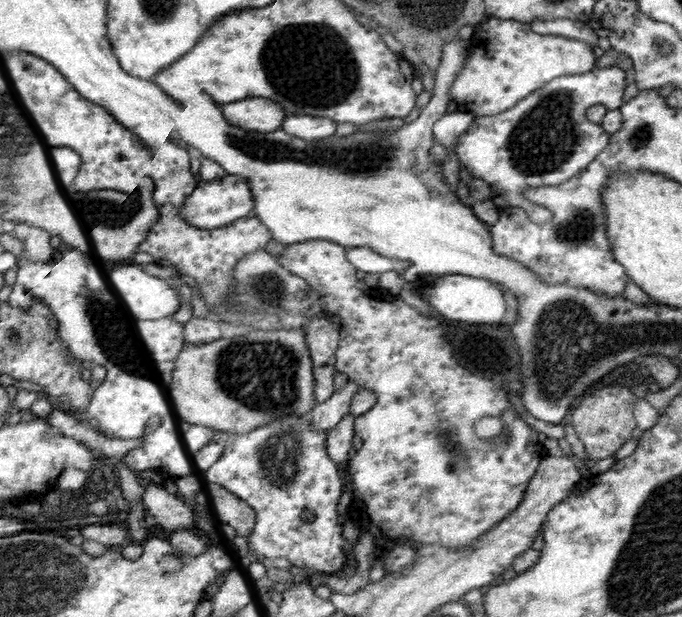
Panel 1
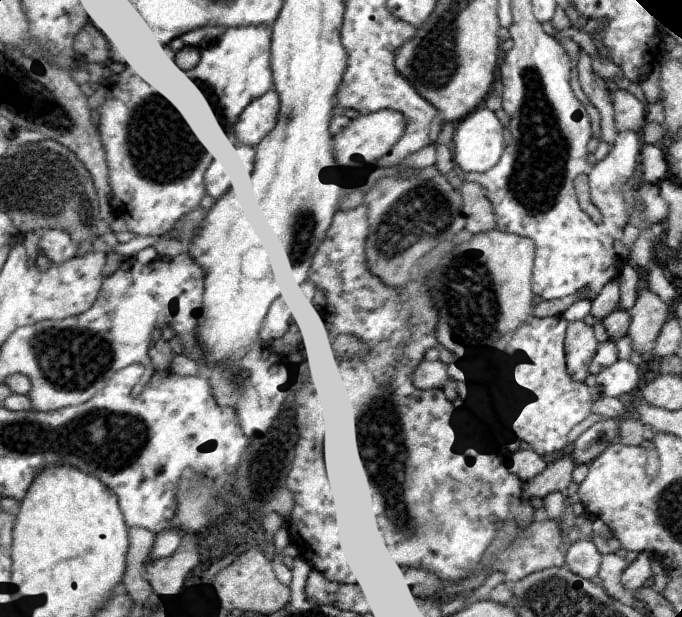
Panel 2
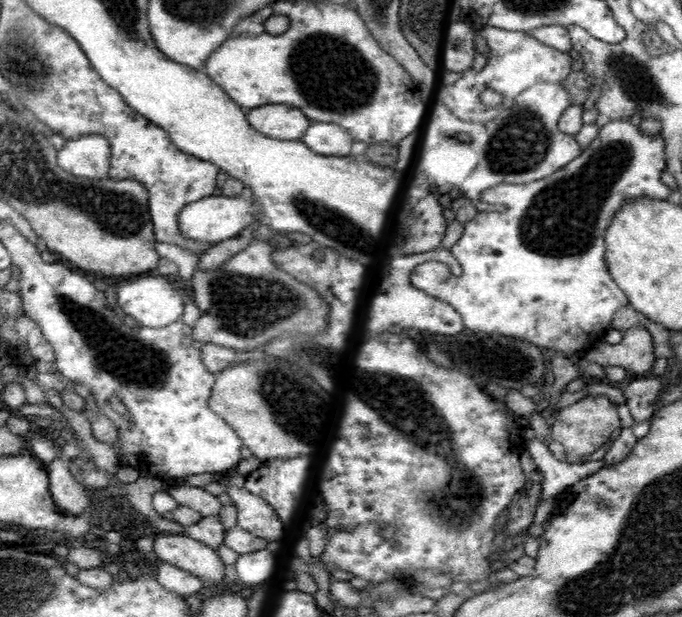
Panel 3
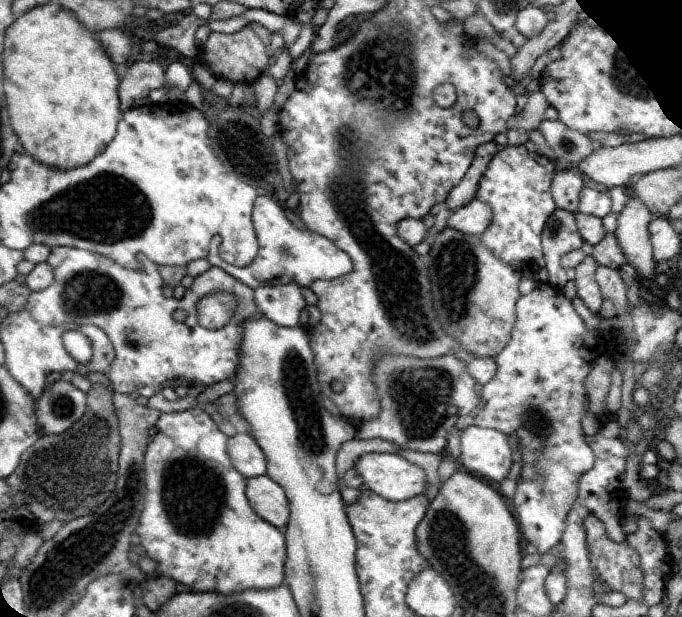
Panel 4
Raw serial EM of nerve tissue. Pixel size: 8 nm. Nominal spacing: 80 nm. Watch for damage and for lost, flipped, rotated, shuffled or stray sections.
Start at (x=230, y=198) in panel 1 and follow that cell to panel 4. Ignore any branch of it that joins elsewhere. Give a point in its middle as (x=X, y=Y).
(x=393, y=477)

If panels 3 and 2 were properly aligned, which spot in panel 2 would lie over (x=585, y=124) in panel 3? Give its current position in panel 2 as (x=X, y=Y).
(x=16, y=395)

